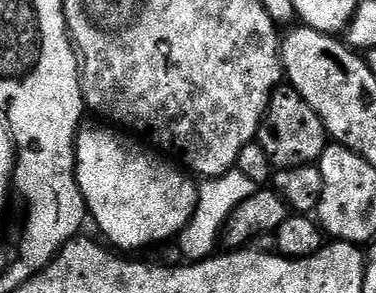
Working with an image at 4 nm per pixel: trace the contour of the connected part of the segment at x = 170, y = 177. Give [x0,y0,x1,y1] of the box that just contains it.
[76,125,198,252]

